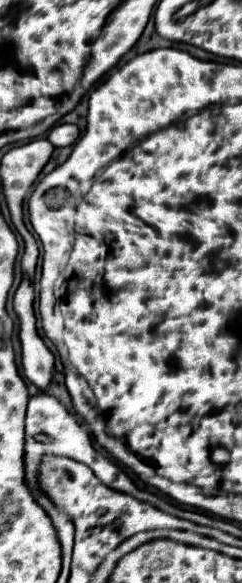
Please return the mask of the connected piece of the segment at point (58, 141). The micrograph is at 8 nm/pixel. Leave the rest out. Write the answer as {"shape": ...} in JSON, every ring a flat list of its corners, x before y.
{"shape":[[59,124,51,130,49,142,53,146,71,146,79,138,79,128,75,124]]}

